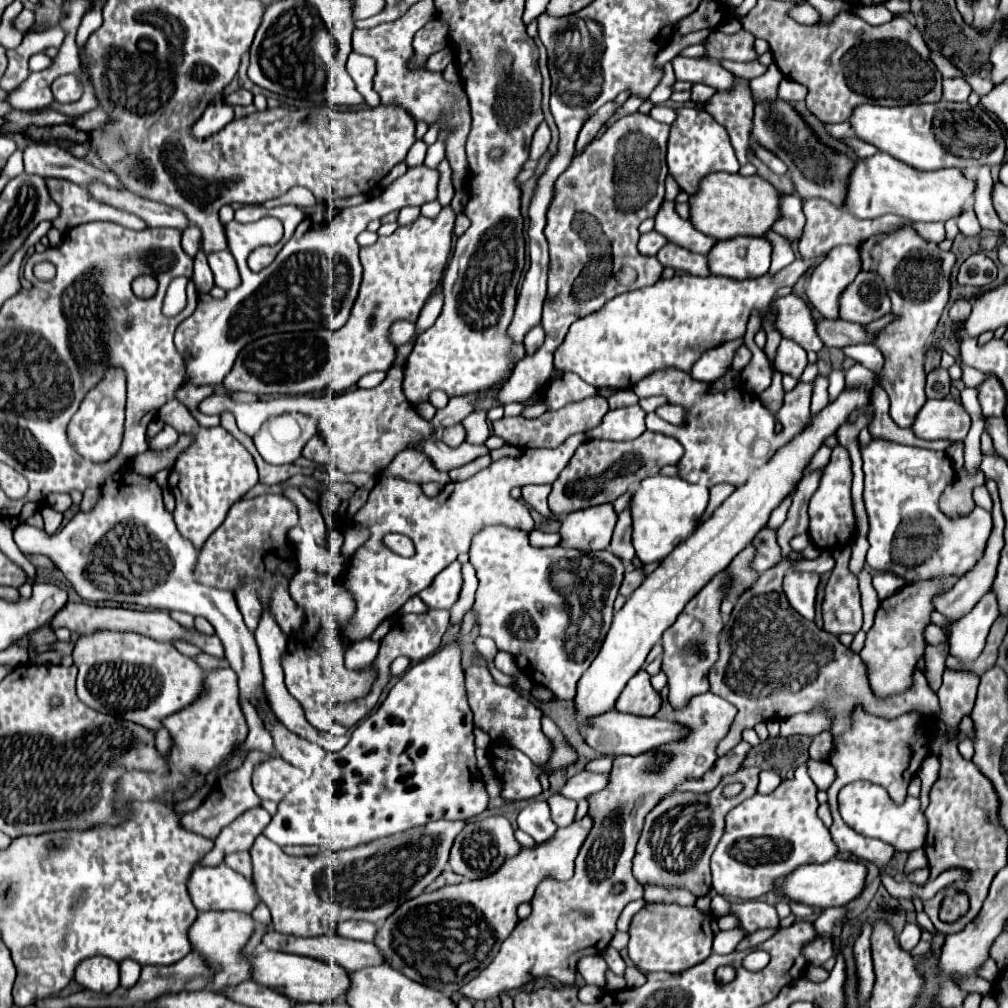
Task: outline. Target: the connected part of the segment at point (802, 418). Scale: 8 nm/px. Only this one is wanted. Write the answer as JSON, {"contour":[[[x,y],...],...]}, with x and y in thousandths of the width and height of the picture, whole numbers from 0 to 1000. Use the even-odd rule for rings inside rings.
{"contour":[[[656,365],[646,369],[642,375],[636,375],[628,383],[628,388],[634,395],[662,393],[662,389],[670,389],[670,393],[666,393],[666,399],[676,401],[682,407],[678,423],[668,423],[660,417],[654,417],[652,413],[642,413],[642,427],[662,429],[678,440],[680,452],[672,460],[674,472],[678,476],[697,482],[707,482],[713,478],[725,478],[733,482],[741,478],[743,470],[753,460],[761,458],[773,442],[781,440],[801,421],[801,415],[805,413],[805,385],[805,381],[795,381],[785,389],[779,389],[779,399],[771,409],[761,407],[751,393],[735,389],[731,385],[721,389],[705,389],[701,379],[689,379],[682,369],[672,365]],[[646,381],[648,387],[642,385]],[[771,421],[777,423],[775,429],[769,427]]]}

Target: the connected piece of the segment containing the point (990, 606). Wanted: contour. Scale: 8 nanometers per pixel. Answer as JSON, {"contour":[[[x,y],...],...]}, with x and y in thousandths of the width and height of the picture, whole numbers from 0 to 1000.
{"contour":[[[979,587],[957,611],[949,615],[939,615],[936,609],[926,609],[926,619],[939,625],[941,649],[953,657],[969,655],[977,643],[977,633],[981,623],[991,613],[989,597],[983,587]]]}

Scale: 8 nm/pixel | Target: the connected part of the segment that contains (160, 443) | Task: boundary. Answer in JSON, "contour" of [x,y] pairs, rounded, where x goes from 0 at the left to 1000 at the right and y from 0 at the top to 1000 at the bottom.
{"contour":[[[164,421],[162,423],[162,427],[148,438],[148,444],[154,444],[154,446],[162,446],[162,444],[166,444],[166,442],[172,442],[174,438],[176,438],[176,427],[174,425],[170,425],[168,421]]]}

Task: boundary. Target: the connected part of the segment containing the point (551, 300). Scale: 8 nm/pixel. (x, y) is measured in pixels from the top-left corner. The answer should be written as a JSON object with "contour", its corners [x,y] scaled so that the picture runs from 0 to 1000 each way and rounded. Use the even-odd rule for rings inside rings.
{"contour":[[[636,111],[624,113],[624,115],[616,117],[614,121],[610,121],[608,125],[604,125],[594,137],[590,137],[574,155],[570,155],[570,157],[566,159],[566,165],[551,179],[549,198],[547,198],[545,208],[543,208],[543,224],[541,224],[541,234],[543,234],[543,238],[545,238],[545,250],[547,250],[547,260],[545,260],[545,286],[543,286],[543,298],[541,298],[541,302],[539,302],[539,319],[537,319],[537,323],[541,325],[541,339],[539,339],[539,343],[537,343],[529,353],[523,353],[523,355],[519,355],[519,357],[513,359],[513,363],[511,363],[507,375],[503,377],[503,381],[497,385],[497,389],[495,389],[495,393],[493,393],[495,401],[501,403],[501,401],[505,401],[505,399],[523,397],[531,387],[537,387],[537,385],[539,385],[539,381],[545,377],[547,367],[549,367],[549,349],[551,349],[551,345],[559,339],[559,335],[561,335],[564,323],[566,323],[570,317],[574,317],[574,315],[578,315],[578,313],[582,313],[582,312],[586,312],[586,310],[598,306],[600,300],[604,300],[606,296],[618,292],[618,290],[626,290],[626,288],[634,288],[634,286],[640,286],[640,284],[648,284],[652,278],[656,278],[658,264],[652,260],[652,256],[638,254],[638,252],[632,248],[632,240],[634,240],[634,222],[636,222],[640,216],[646,216],[646,214],[652,212],[652,208],[654,208],[654,204],[656,204],[656,200],[658,200],[658,194],[660,194],[660,185],[658,185],[658,181],[660,181],[660,175],[662,175],[662,161],[660,161],[662,139],[664,139],[664,125],[662,125],[662,123],[656,123],[656,121],[652,121],[652,119],[646,119],[642,113],[636,113]],[[592,240],[600,240],[600,244],[604,244],[606,262],[590,262],[590,258],[586,258],[586,250],[592,250],[592,248],[586,248],[586,244],[592,244]]]}

